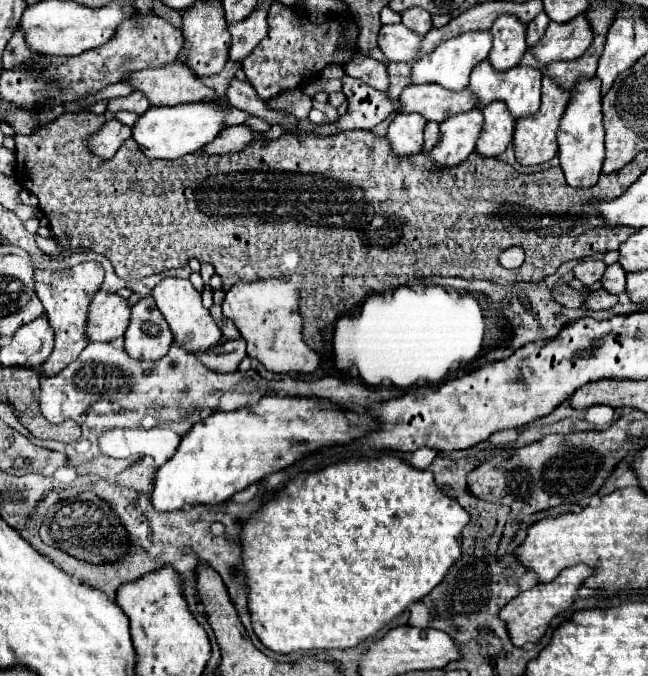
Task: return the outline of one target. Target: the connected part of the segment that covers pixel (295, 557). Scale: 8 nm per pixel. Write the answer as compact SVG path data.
M382 455L372 459L350 457L340 463L326 465L312 473L298 473L294 479L286 483L284 489L272 493L262 509L248 519L242 531L242 545L244 545L244 569L248 579L248 607L252 615L254 633L258 639L274 653L290 655L296 651L310 651L310 649L348 649L360 645L364 639L376 635L394 619L398 619L412 603L426 597L436 585L442 583L448 569L462 557L462 529L468 525L470 515L448 495L444 495L430 471L420 471L408 465L404 459L396 455Z

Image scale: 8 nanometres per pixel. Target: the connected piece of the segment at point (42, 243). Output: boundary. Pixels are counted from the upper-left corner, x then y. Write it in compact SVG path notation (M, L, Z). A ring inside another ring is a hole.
M36 234L36 243L38 247L47 254L57 254L63 250L63 248L58 245L55 240L47 240L39 234Z

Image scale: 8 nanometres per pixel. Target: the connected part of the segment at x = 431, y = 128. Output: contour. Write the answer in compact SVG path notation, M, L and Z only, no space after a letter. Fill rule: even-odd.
M426 123L424 129L424 151L430 151L438 141L438 123Z

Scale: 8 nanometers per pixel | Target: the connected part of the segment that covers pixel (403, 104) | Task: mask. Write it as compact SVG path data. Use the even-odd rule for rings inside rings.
M424 83L420 87L406 87L398 99L398 113L420 113L426 121L438 121L452 115L460 115L472 109L472 95L468 91L444 91L444 87L436 87L434 83Z

